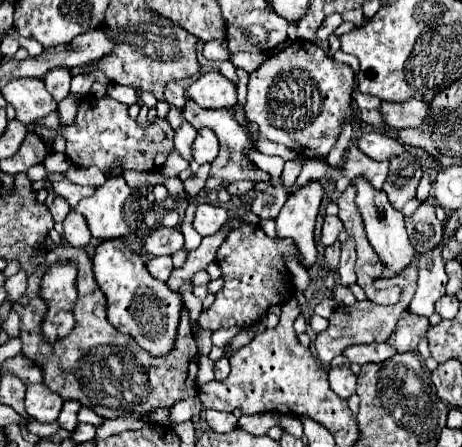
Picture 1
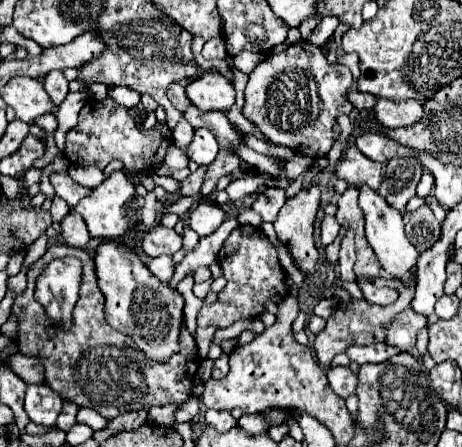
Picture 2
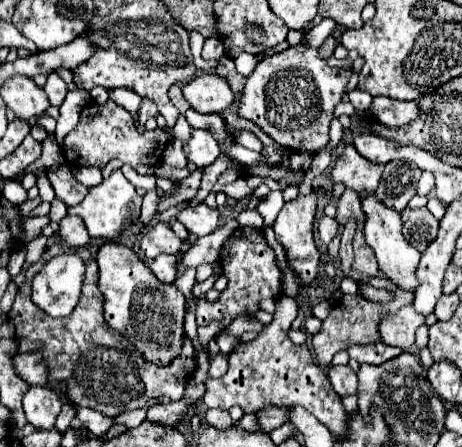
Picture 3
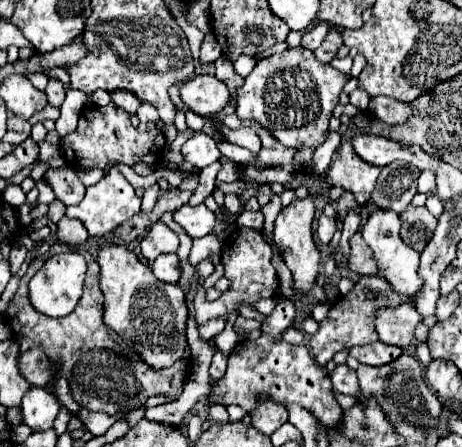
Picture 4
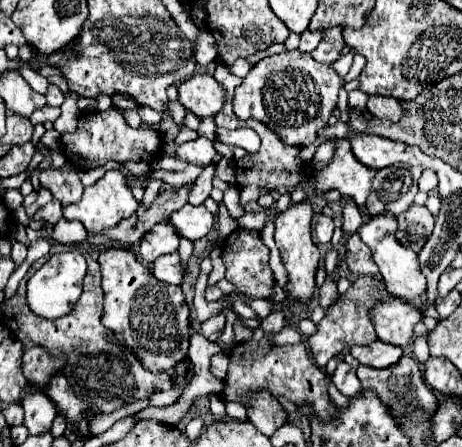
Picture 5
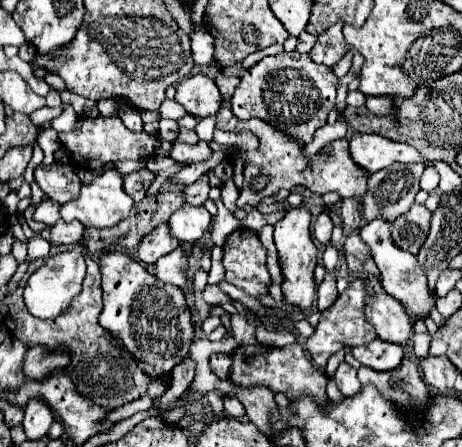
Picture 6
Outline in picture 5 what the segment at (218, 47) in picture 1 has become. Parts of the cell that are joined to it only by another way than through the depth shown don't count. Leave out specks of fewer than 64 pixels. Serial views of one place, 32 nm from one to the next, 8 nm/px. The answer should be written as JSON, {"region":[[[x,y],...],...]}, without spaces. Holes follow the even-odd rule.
{"region":[[[200,30],[198,38],[196,38],[194,58],[198,64],[210,64],[216,60],[216,42],[214,42],[214,36],[210,32]]]}

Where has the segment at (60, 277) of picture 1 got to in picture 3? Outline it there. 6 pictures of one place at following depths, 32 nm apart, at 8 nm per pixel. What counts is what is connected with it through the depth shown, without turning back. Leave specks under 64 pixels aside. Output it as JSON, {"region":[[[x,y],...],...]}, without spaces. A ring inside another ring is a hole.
{"region":[[[78,254],[54,256],[32,280],[32,302],[52,318],[70,316],[80,300],[84,272]]]}

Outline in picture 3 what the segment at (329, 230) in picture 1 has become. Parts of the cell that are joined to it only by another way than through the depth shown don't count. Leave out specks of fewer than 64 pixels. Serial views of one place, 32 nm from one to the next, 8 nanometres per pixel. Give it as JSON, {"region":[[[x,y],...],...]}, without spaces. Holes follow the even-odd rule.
{"region":[[[322,216],[320,218],[320,224],[318,224],[318,234],[320,234],[320,240],[324,244],[330,244],[330,240],[336,236],[338,232],[338,222],[334,218],[328,218],[328,216]]]}

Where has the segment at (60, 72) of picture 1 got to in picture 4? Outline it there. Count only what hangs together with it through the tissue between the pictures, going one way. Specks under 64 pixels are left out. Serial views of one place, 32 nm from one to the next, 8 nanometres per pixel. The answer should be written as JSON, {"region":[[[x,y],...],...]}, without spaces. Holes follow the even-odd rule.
{"region":[[[50,78],[48,86],[46,86],[46,96],[48,96],[50,106],[60,106],[64,102],[64,96],[66,96],[62,82],[56,78]]]}

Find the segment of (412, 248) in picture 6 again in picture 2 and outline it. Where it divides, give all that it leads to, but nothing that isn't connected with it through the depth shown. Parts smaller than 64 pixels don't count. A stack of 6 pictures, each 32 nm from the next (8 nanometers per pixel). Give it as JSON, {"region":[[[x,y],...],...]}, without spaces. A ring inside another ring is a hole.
{"region":[[[428,204],[414,212],[404,212],[404,224],[406,236],[418,252],[424,252],[440,238],[440,222],[434,218]]]}

